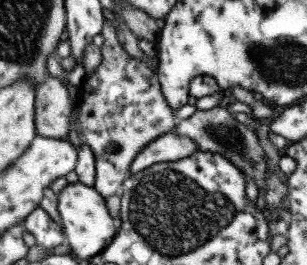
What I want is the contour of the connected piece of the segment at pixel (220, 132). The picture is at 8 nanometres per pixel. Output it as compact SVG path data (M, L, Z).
M223 104L213 107L209 110L197 109L197 111L192 114L192 116L189 116L188 118L185 118L184 120L176 123L174 131L176 131L179 135L184 135L188 138L191 138L192 140L195 140L198 143L200 151L215 152L221 154L222 156L225 156L227 159L230 159L230 162L232 162L232 164L235 164L240 170L244 171L246 182L250 182L251 180L253 180L258 186L259 190L266 190L266 208L274 207L279 214L279 220L282 219L281 216L282 212L284 212L284 209L282 209L282 205L280 204L282 204L284 196L287 196L287 192L289 191L288 182L286 182L286 185L282 184L280 178L278 177L278 175L275 174L273 170L272 172L266 172L266 165L268 164L268 162L270 168L271 165L269 159L266 159L266 157L264 157L265 154L262 150L262 146L258 141L256 131L253 131L250 127L246 127L246 125L243 125L242 123L237 121L234 115L227 111L226 107Z

